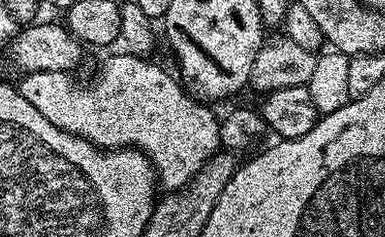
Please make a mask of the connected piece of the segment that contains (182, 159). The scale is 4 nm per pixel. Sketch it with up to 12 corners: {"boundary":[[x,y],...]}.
{"boundary":[[155,60],[100,78],[25,73],[20,94],[99,149],[138,149],[175,191],[221,148],[220,117]]}

